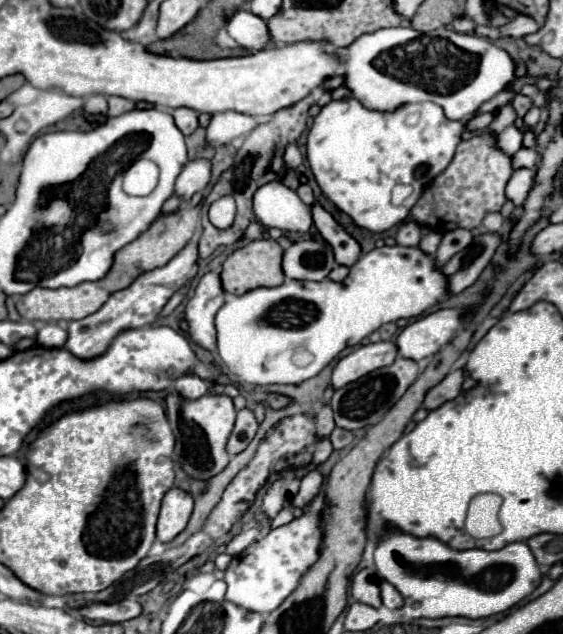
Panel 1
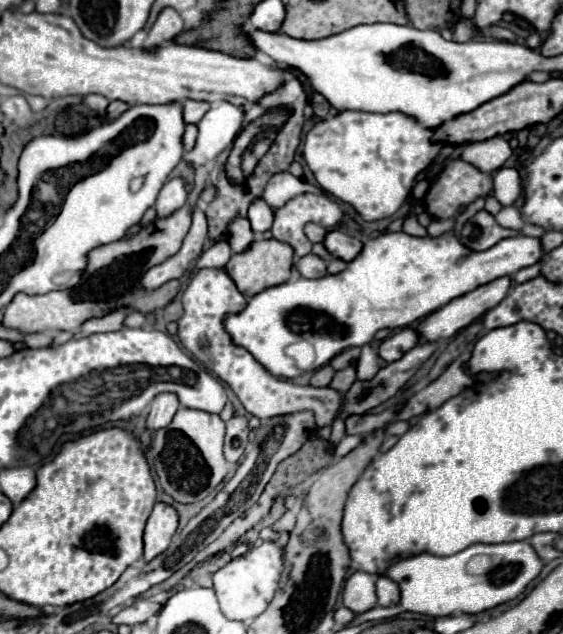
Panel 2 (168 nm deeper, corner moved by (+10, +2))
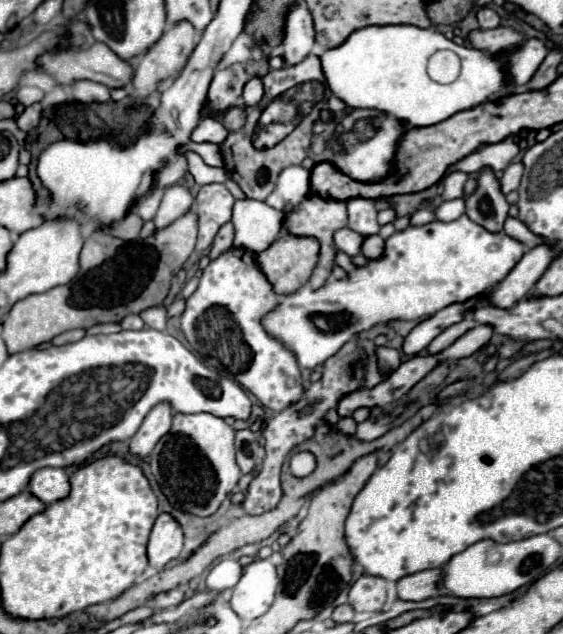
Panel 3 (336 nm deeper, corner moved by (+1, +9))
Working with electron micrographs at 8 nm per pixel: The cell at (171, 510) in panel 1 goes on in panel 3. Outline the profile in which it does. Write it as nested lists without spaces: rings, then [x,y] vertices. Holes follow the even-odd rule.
[[[162,512],[156,518],[156,524],[150,532],[150,542],[148,542],[150,566],[156,570],[164,568],[168,562],[176,560],[182,554],[182,546],[184,546],[182,526],[174,516]]]

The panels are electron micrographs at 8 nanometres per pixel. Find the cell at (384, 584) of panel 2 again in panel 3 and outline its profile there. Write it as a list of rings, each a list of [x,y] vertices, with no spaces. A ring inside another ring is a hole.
[[[438,568],[402,576],[396,582],[396,596],[400,600],[414,600],[414,602],[438,596]]]

